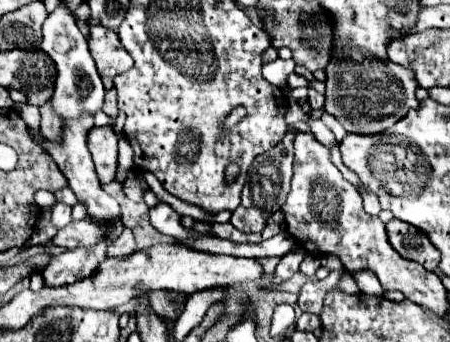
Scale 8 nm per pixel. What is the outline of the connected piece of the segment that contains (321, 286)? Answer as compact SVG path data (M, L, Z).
M333 271L323 281L309 281L299 291L299 307L307 313L319 315L323 309L323 299L329 291L337 287L339 272Z

